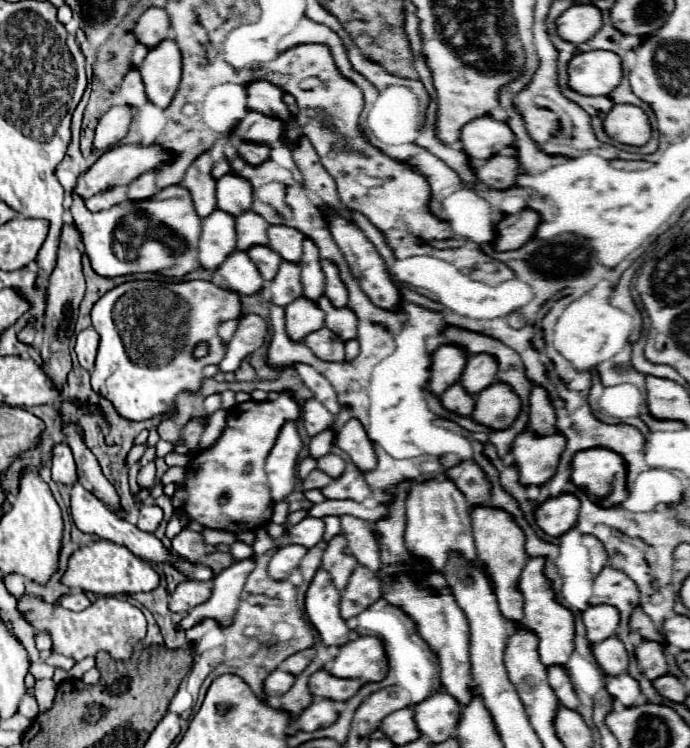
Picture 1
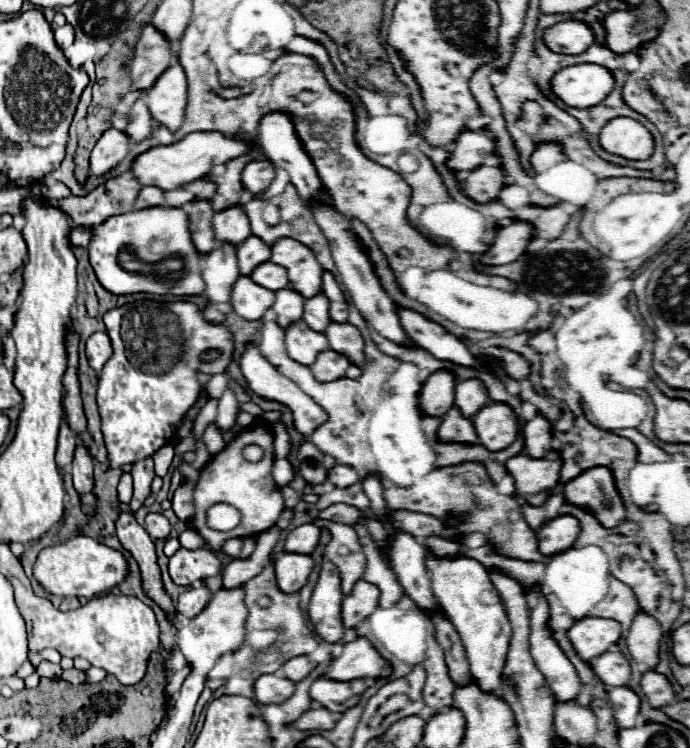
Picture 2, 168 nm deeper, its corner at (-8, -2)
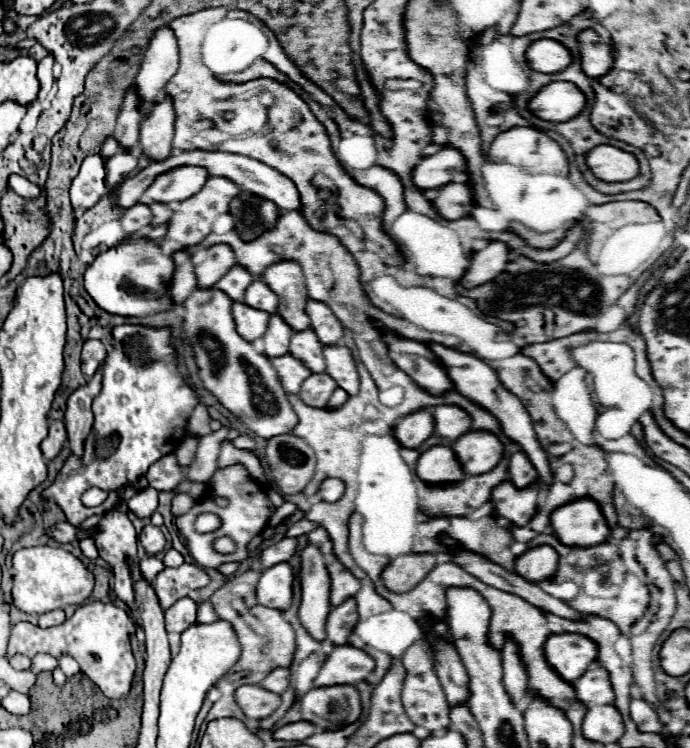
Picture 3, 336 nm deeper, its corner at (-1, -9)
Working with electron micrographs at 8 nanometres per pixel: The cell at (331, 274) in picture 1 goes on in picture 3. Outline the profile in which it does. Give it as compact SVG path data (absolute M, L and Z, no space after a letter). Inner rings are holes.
M310 300L306 304L306 314L310 316L310 322L312 322L310 328L314 330L314 334L318 336L322 346L338 344L344 328L336 320L336 316L332 316L332 312L328 312L328 308L324 308L324 304L316 304L314 300Z

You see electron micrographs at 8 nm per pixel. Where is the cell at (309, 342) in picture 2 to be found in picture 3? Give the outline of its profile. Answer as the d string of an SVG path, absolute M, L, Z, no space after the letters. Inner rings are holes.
M284 354L276 360L270 360L270 364L276 370L278 382L286 394L298 394L302 382L310 376L308 368L304 368L304 364L296 364L296 360L292 360L292 356L288 356L288 354Z

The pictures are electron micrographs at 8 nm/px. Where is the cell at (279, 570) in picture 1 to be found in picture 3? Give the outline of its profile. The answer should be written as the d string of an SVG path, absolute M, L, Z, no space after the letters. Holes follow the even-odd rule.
M288 562L266 568L256 586L258 604L282 612L288 610L292 604L292 582L294 582L294 572Z

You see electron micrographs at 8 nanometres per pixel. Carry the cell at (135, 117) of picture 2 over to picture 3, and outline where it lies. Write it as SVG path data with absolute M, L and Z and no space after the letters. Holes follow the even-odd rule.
M118 152L114 158L110 158L106 162L106 188L108 188L108 192L114 192L116 186L134 168L136 168L136 158L134 156L124 156L124 152Z

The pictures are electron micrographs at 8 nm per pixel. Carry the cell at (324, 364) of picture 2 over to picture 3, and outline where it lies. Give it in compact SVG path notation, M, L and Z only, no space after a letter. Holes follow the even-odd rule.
M328 374L310 376L300 388L300 400L312 408L324 408L332 392L336 390L336 382Z

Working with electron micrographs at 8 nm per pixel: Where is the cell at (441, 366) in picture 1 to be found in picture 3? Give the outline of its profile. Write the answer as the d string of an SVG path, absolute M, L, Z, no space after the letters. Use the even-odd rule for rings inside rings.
M418 410L400 418L394 424L394 436L402 448L420 448L420 444L432 436L432 416Z

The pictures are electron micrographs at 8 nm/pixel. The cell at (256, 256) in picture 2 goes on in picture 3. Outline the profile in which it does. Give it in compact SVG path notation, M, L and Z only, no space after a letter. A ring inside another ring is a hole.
M234 266L232 272L228 272L228 276L220 280L220 284L216 284L216 288L222 290L232 302L242 302L250 282L252 282L252 276L248 276L248 272L240 272L240 268Z

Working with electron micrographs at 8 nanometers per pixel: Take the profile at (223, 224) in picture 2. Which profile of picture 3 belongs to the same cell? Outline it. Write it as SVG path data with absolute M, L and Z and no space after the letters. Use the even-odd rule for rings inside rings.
M218 244L192 256L192 264L198 280L196 288L206 290L216 286L216 282L236 264L236 258L232 256L230 248L224 248L224 244Z

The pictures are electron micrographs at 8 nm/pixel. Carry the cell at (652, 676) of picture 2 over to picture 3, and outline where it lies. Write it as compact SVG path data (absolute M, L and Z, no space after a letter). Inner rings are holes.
M634 698L630 702L630 716L640 732L660 732L664 728L654 706L648 704L644 698Z

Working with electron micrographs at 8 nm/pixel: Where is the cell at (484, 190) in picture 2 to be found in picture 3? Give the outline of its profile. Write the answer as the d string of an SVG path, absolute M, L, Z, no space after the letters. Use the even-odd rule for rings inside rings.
M446 184L438 190L438 198L432 202L438 216L444 220L458 220L472 210L472 188L468 184Z

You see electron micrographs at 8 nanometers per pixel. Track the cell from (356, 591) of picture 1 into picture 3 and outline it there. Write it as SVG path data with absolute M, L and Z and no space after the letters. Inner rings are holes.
M348 598L344 604L332 608L332 612L328 614L328 620L326 620L326 634L328 636L326 638L334 646L346 644L346 638L354 630L356 622L358 622L358 616L356 616L356 600L354 598Z

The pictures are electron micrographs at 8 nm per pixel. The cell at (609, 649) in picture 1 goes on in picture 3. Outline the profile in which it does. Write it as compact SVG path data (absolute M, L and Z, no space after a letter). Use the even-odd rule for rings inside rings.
M600 666L588 668L578 680L572 682L572 686L574 686L576 698L586 706L614 702L612 688L608 688L608 676L604 676L604 672L600 672Z

